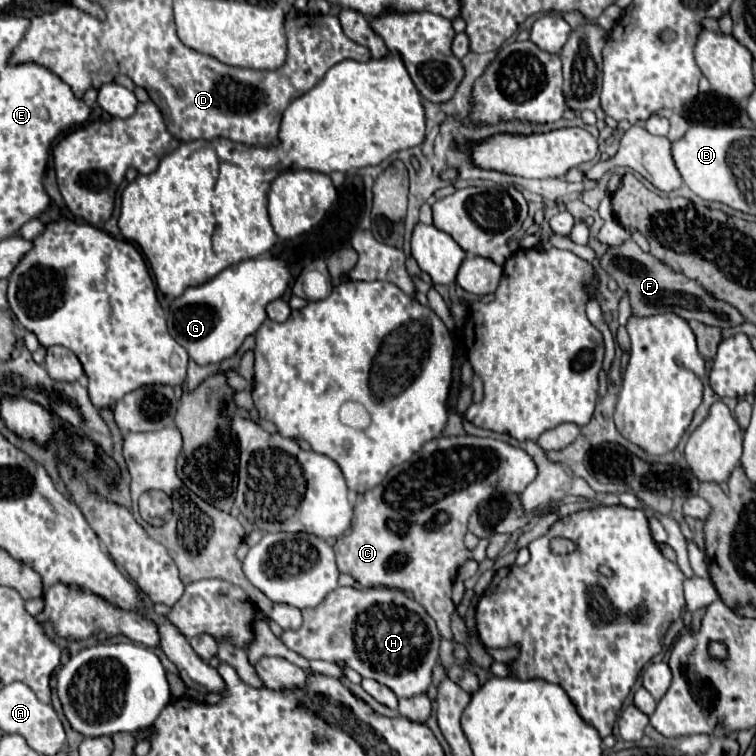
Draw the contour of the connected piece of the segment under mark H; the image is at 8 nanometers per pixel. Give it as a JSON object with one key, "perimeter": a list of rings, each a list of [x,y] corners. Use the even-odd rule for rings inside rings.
{"perimeter":[[[337,588],[315,610],[303,610],[303,626],[283,632],[283,644],[309,660],[347,664],[363,678],[373,678],[391,688],[399,698],[425,694],[437,662],[439,632],[435,620],[407,598],[389,588]]]}

